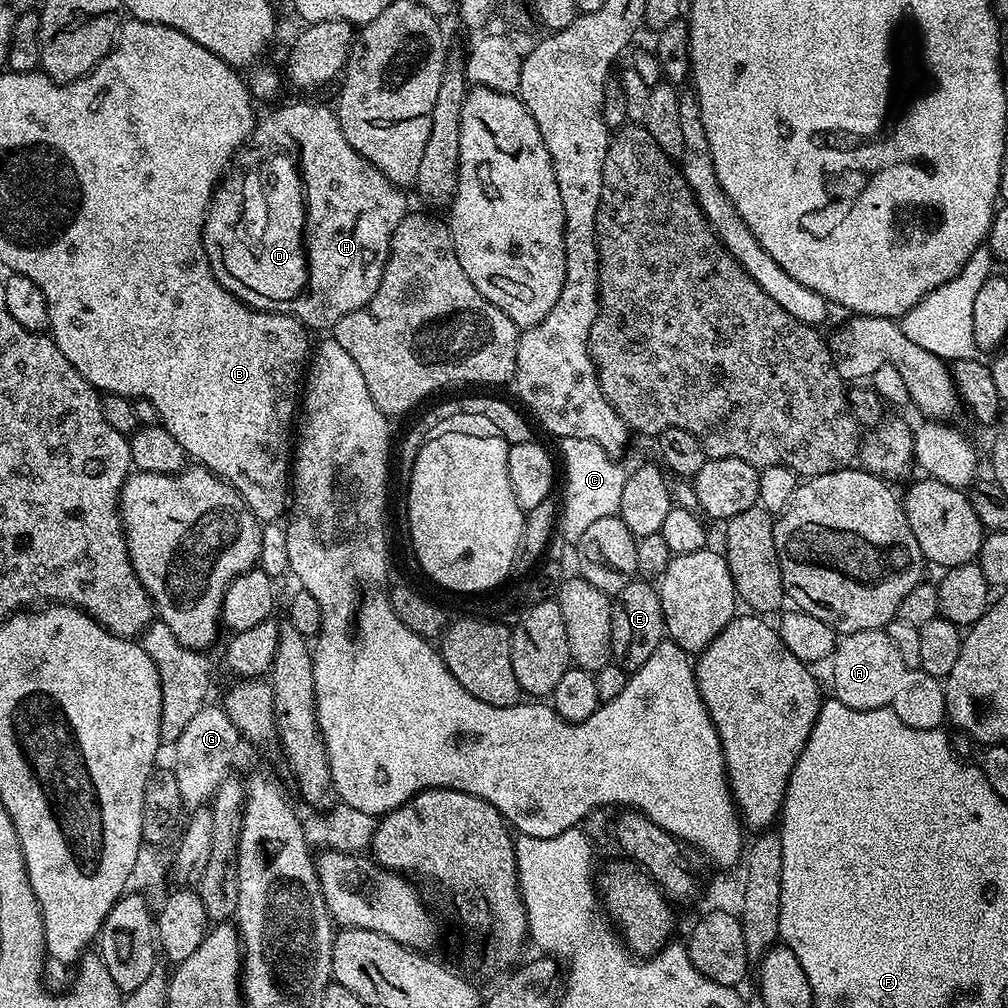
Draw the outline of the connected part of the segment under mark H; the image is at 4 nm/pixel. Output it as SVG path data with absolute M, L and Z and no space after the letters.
M284 104L281 108L274 109L268 117L263 117L262 123L270 126L274 131L280 132L280 135L286 137L295 146L300 161L300 175L304 177L308 287L300 293L300 297L292 304L290 309L291 315L295 316L309 330L315 330L315 328L331 329L343 316L350 314L354 310L358 310L362 306L366 306L374 298L374 294L382 282L382 274L384 273L388 256L392 252L392 235L394 234L394 230L400 225L402 218L407 216L410 211L408 200L404 197L407 195L401 189L397 188L396 185L389 182L369 160L362 158L362 154L358 154L358 150L354 150L354 146L350 146L350 142L346 142L346 134L342 134L342 126L338 122L335 111L329 105L327 108L324 104Z

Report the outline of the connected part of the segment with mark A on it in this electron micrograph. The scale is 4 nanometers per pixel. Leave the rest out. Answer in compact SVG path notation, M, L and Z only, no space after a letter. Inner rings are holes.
M885 629L845 633L832 654L834 674L830 683L833 697L854 710L890 707L911 729L940 728L946 720L944 688L941 681L919 667L907 668L897 644Z

